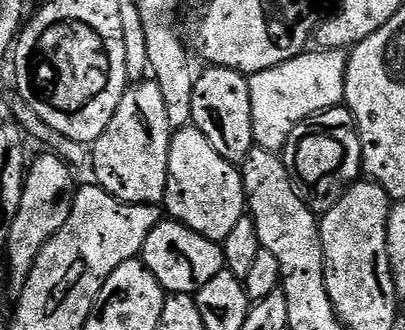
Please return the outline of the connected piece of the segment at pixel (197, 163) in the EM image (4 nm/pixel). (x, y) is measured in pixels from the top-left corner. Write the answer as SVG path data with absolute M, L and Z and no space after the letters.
M194 126L175 129L170 142L170 162L168 163L168 189L164 195L163 207L168 208L167 215L171 219L185 224L190 230L202 234L206 238L223 242L234 230L234 226L246 214L244 198L244 178L241 169L230 163L210 142L206 142L206 134Z

